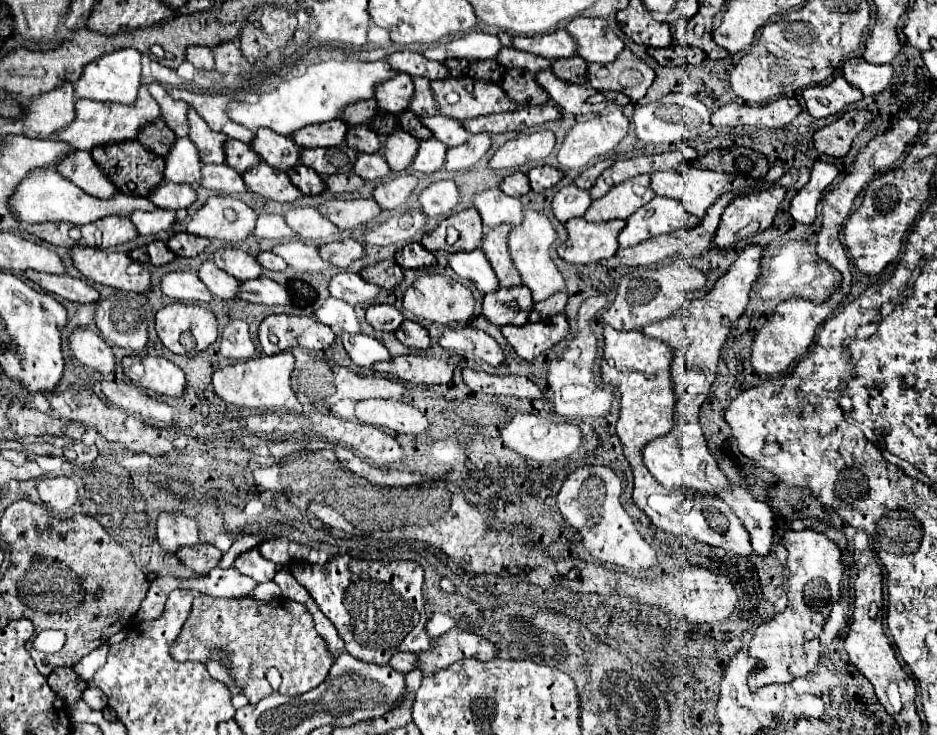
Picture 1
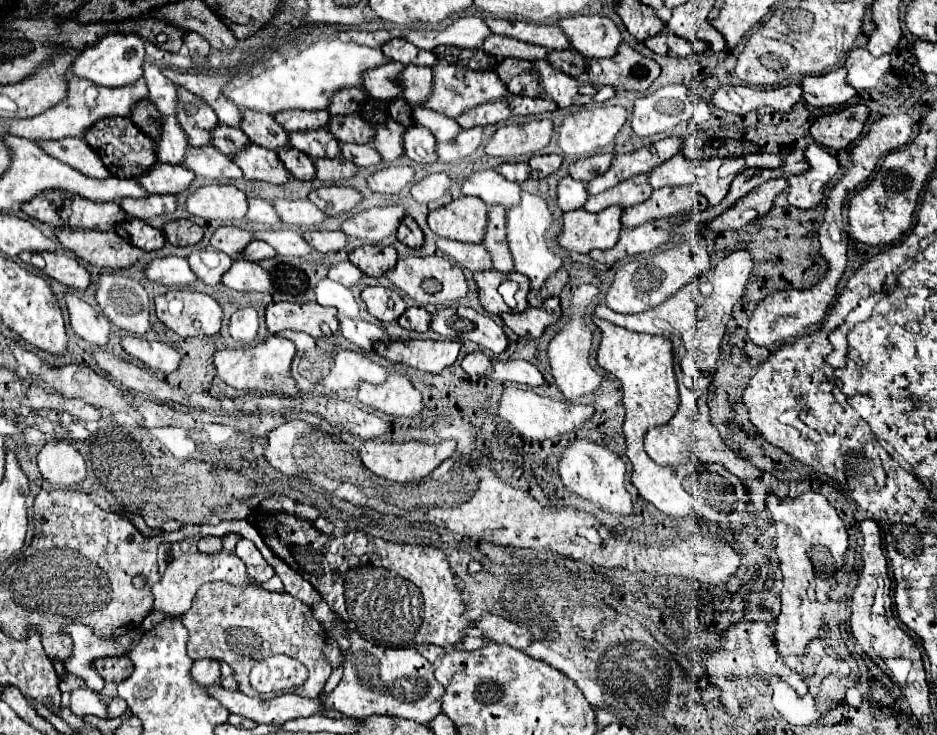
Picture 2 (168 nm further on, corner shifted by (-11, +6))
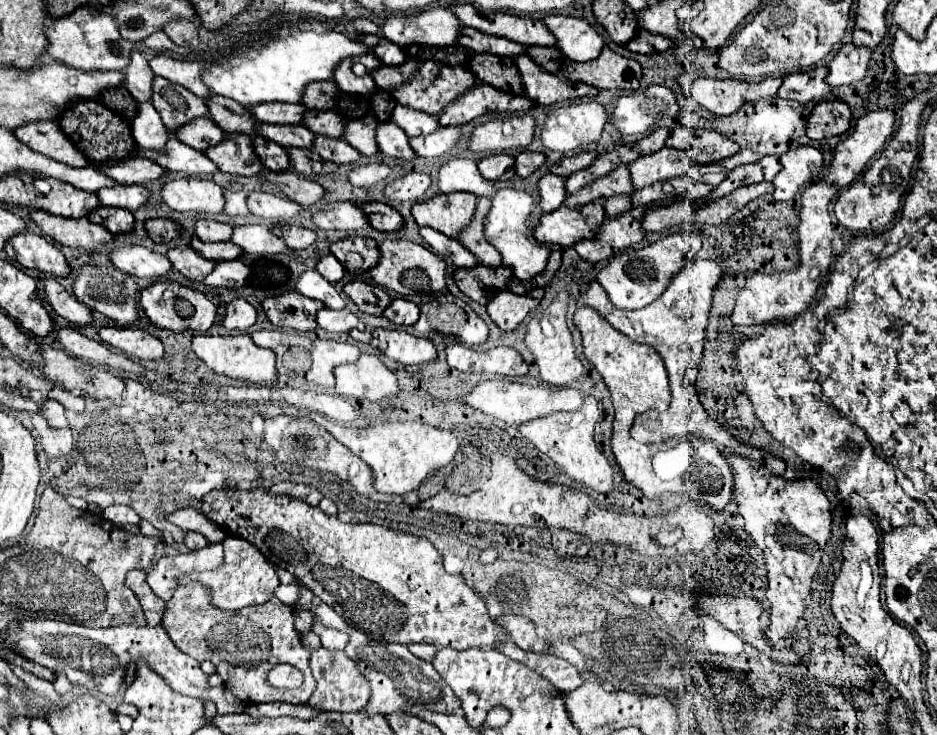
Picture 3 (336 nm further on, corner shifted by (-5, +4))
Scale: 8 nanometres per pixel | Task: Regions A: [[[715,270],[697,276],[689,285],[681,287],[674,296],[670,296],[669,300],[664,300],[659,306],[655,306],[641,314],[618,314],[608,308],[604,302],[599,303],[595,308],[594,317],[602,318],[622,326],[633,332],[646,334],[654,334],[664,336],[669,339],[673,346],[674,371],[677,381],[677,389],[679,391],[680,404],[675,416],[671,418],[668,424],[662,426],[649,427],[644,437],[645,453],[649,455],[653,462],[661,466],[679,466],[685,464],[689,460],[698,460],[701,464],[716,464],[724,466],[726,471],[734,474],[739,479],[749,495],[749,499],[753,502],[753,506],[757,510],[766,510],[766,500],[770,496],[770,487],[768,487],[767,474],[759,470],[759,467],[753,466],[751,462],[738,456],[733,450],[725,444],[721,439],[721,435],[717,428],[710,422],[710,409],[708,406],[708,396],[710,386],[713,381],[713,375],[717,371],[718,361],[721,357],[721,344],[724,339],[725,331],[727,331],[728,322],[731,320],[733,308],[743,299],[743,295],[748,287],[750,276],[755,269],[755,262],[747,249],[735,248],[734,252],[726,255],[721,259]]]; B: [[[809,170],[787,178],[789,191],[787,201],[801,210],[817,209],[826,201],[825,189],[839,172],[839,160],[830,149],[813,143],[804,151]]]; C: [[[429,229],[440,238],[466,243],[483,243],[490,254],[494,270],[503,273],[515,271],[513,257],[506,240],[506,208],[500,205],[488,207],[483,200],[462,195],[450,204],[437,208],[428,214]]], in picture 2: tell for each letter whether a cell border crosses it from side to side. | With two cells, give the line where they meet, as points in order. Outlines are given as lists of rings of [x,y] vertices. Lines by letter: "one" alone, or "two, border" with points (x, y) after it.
A: one
B: one
C: two, border (488, 207), (487, 222), (482, 242)

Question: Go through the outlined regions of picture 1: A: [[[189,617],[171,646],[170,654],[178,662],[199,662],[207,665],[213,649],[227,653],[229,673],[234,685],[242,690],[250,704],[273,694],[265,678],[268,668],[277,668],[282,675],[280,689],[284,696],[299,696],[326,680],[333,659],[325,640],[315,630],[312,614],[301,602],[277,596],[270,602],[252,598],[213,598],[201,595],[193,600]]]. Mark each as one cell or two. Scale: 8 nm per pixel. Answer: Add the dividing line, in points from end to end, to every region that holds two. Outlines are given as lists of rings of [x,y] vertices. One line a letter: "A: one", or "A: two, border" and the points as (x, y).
A: one

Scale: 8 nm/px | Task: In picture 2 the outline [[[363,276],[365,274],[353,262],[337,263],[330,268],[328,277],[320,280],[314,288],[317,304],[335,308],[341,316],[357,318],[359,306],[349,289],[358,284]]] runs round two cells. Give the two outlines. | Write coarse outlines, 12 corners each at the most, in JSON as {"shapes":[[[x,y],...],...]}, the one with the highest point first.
{"shapes":[[[349,260],[328,272],[329,280],[351,288],[365,274]],[[327,277],[314,288],[317,304],[357,318],[353,292]]]}

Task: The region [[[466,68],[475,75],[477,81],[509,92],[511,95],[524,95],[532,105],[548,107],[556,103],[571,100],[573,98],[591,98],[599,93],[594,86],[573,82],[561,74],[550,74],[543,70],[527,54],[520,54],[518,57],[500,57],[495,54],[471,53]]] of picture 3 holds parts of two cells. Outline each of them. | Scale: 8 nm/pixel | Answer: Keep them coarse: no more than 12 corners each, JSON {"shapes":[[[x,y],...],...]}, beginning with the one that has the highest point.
{"shapes":[[[471,53],[477,81],[524,95],[512,57]],[[525,53],[512,57],[524,97],[548,107],[591,98],[594,86],[546,72]]]}

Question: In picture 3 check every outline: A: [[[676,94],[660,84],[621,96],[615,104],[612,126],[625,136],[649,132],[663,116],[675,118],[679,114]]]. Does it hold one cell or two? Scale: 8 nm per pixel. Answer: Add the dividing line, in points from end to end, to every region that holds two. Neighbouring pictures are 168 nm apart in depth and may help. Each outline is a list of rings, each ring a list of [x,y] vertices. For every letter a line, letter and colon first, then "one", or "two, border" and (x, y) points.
A: one

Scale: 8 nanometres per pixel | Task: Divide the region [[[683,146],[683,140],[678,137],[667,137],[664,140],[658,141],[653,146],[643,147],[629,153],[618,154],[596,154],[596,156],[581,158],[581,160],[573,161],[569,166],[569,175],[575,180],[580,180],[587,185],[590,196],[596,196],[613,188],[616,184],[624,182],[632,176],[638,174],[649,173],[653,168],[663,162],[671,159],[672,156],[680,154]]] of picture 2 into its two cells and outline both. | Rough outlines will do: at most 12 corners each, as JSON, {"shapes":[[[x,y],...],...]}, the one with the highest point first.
{"shapes":[[[683,140],[615,155],[611,167],[586,183],[596,196],[680,154]],[[615,154],[573,161],[568,176],[588,183],[605,174]]]}

